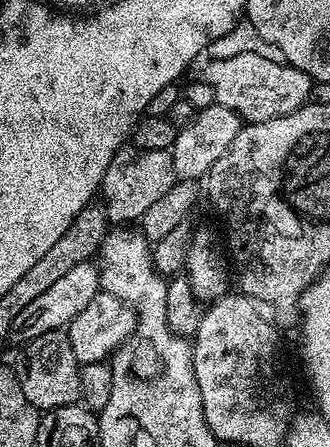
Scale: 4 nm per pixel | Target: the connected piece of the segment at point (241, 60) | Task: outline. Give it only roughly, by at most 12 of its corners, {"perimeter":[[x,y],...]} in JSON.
{"perimeter":[[268,53],[205,67],[215,104],[245,122],[309,104],[306,71]]}

